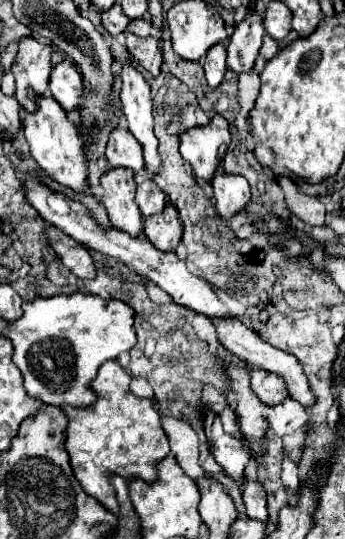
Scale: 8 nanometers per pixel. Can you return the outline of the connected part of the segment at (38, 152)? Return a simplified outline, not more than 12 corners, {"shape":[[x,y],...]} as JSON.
{"shape":[[28,93],[24,135],[38,167],[88,193],[84,141],[52,97]]}

